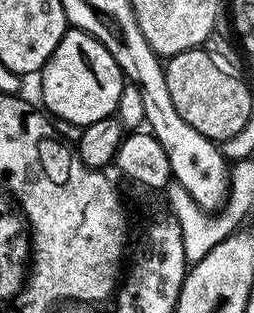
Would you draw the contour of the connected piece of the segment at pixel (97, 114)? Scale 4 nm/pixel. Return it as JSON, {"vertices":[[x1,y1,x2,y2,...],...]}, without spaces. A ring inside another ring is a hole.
{"vertices":[[68,29,63,34,57,49,53,49,49,61,43,67,41,78,42,106,56,120,64,119,72,123,75,129,93,125,93,121,112,118,118,109,118,99,125,84,123,70,117,61,113,61,113,53,109,53,109,49,105,49,105,45,101,45,101,41,89,33,74,29]]}

